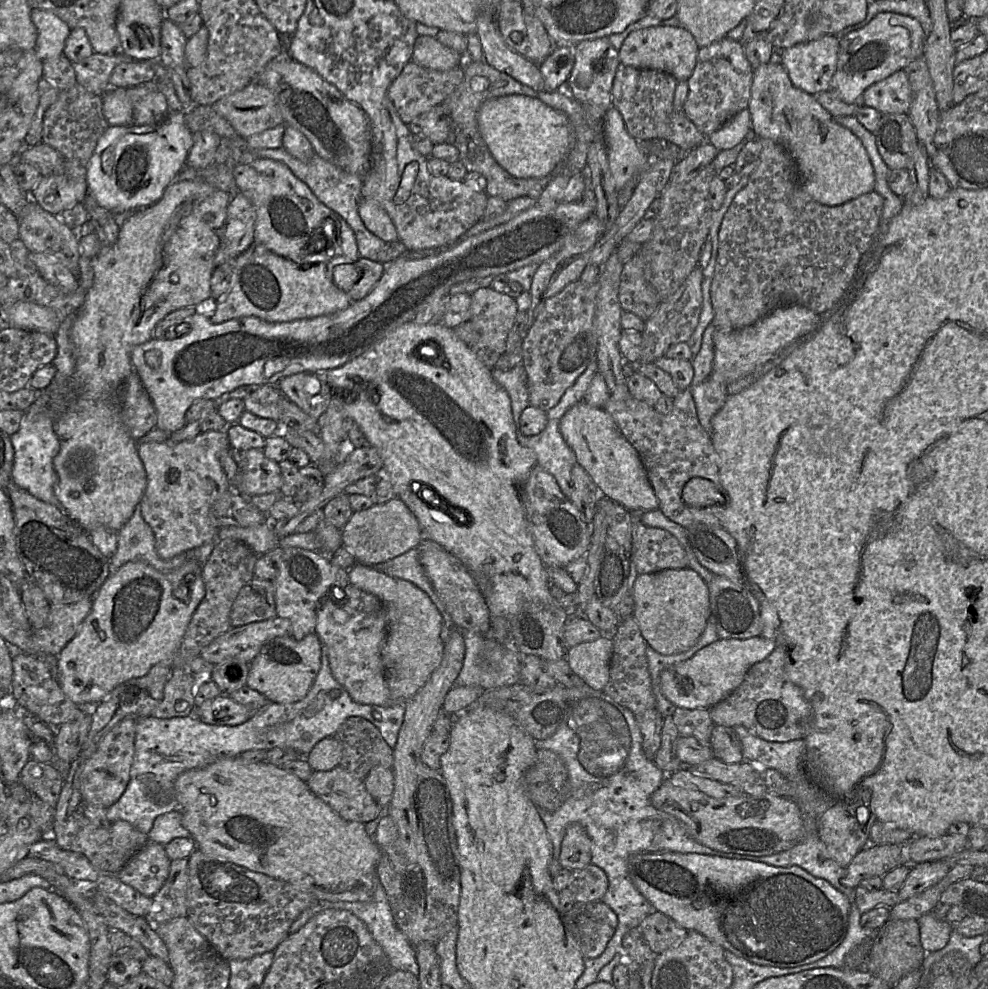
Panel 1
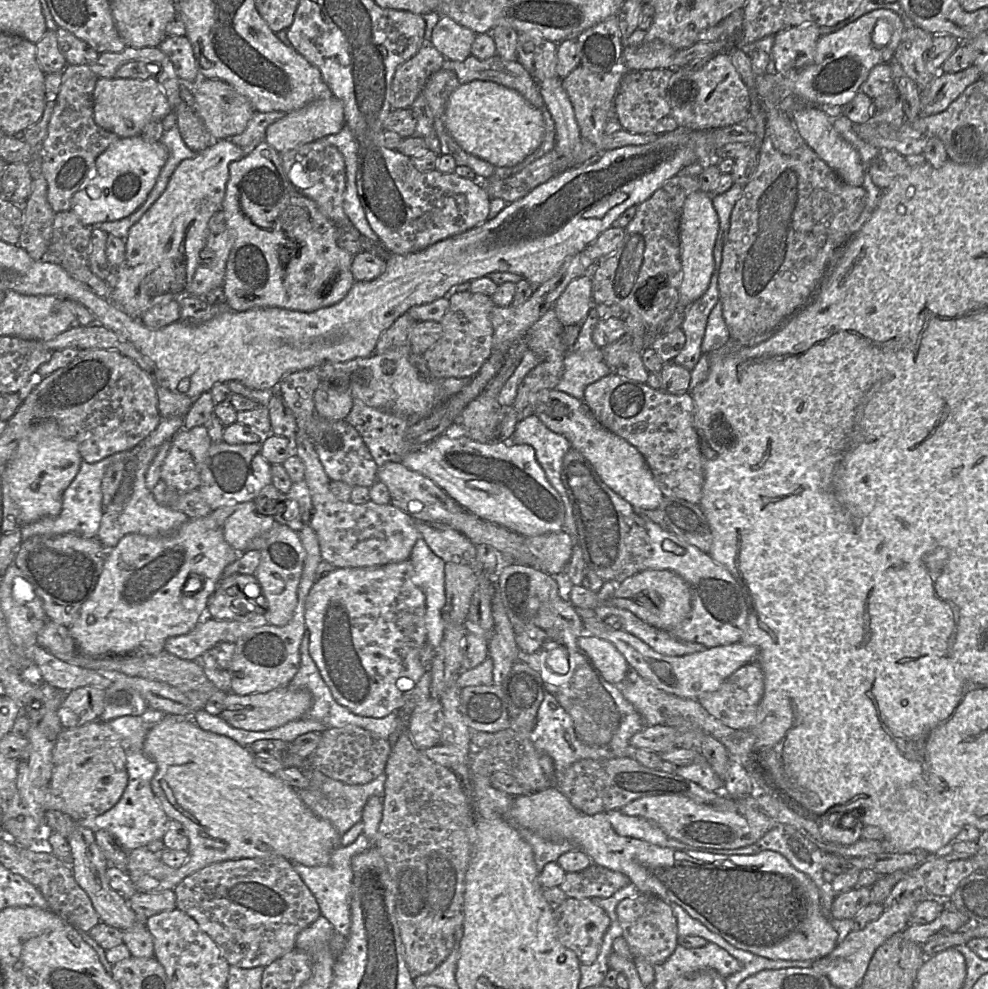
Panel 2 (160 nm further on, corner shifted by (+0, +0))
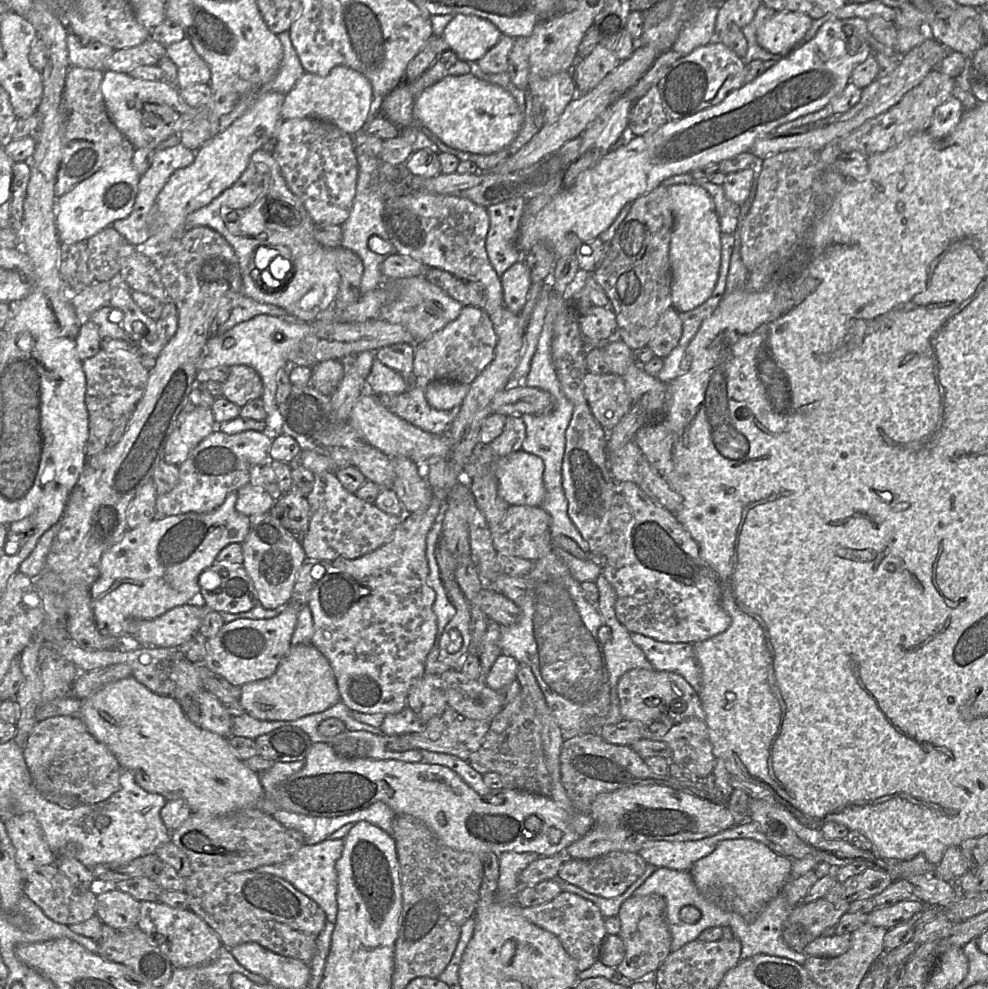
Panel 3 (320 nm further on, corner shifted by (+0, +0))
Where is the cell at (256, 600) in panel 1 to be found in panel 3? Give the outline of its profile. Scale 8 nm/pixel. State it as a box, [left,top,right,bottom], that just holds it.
[199,561,259,613]

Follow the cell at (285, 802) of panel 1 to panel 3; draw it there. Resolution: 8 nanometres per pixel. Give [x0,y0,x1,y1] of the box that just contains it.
[80,675,265,816]

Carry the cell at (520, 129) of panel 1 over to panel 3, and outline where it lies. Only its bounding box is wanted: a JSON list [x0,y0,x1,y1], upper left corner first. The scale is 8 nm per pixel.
[414,73,524,154]

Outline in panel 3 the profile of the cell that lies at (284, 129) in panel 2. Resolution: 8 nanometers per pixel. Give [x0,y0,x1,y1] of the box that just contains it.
[281,66,374,134]

